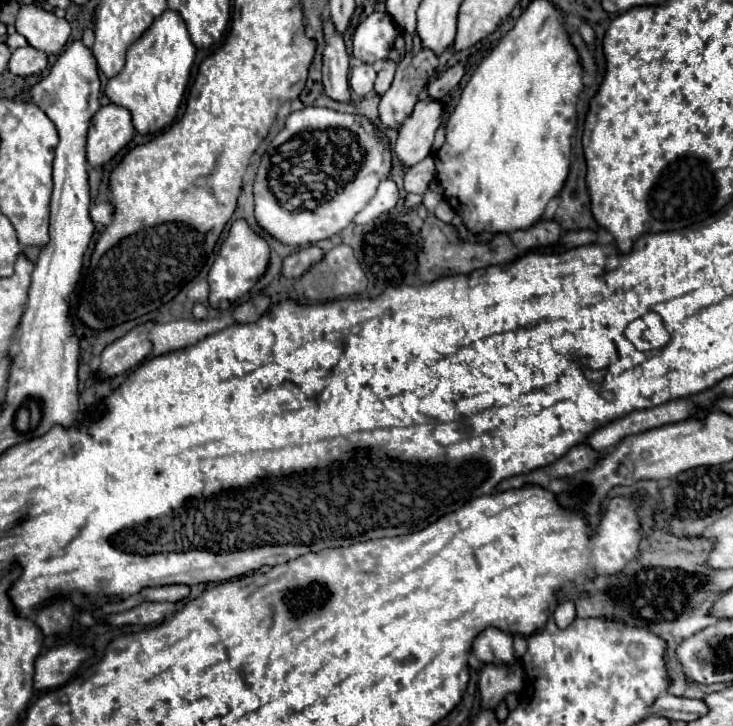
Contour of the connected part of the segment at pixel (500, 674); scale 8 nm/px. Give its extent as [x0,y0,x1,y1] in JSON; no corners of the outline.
[480,664,524,710]

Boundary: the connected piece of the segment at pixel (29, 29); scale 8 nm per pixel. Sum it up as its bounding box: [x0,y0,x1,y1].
[16,4,70,54]

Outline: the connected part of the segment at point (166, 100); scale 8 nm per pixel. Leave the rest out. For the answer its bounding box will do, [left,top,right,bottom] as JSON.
[104,10,196,136]

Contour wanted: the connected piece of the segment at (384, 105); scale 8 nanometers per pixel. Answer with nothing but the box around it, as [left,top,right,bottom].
[378,48,438,128]

